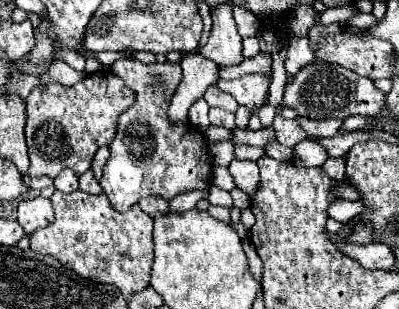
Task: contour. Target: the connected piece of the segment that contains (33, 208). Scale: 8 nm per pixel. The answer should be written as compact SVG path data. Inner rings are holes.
M36 197L30 201L20 201L18 205L18 223L24 231L34 231L38 227L46 227L50 221L54 221L54 211L50 199ZM44 209L44 213L42 213ZM44 215L44 219L42 219Z

